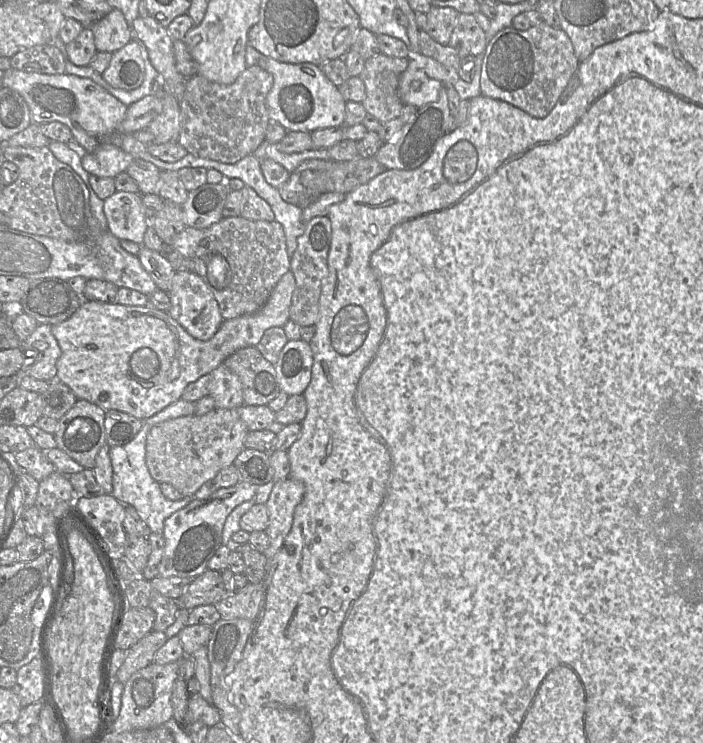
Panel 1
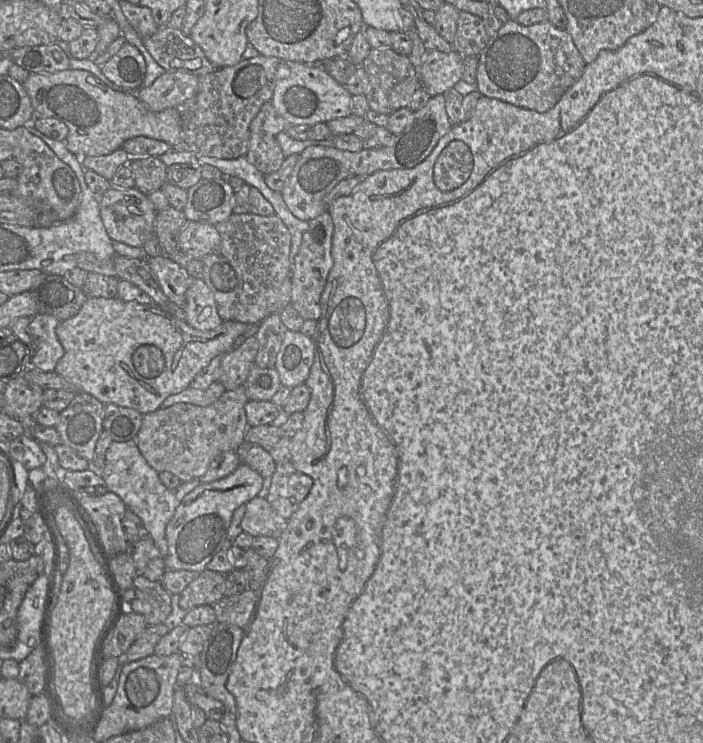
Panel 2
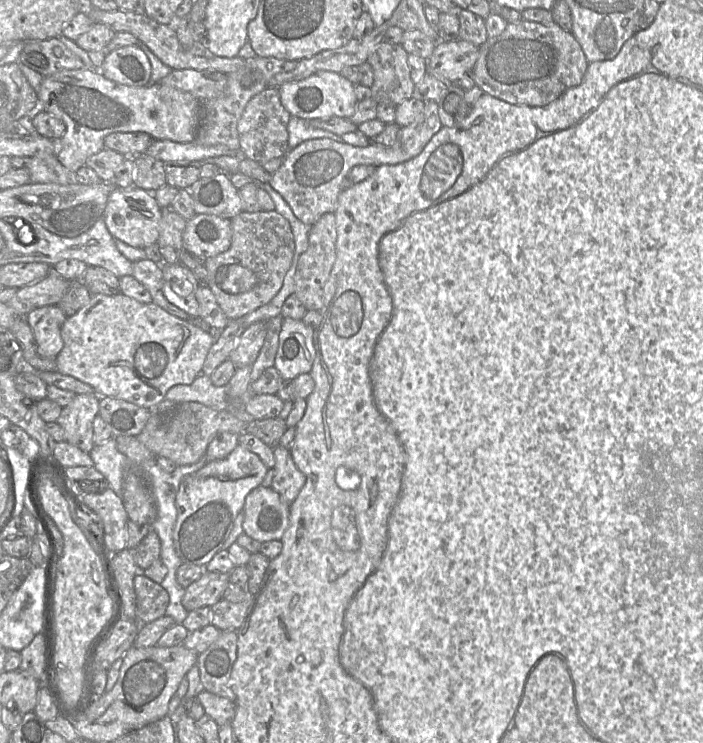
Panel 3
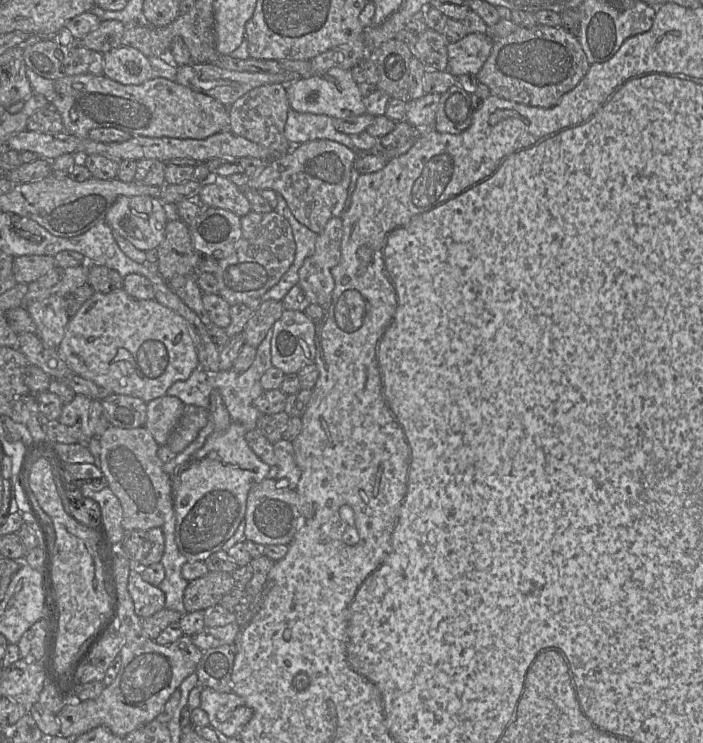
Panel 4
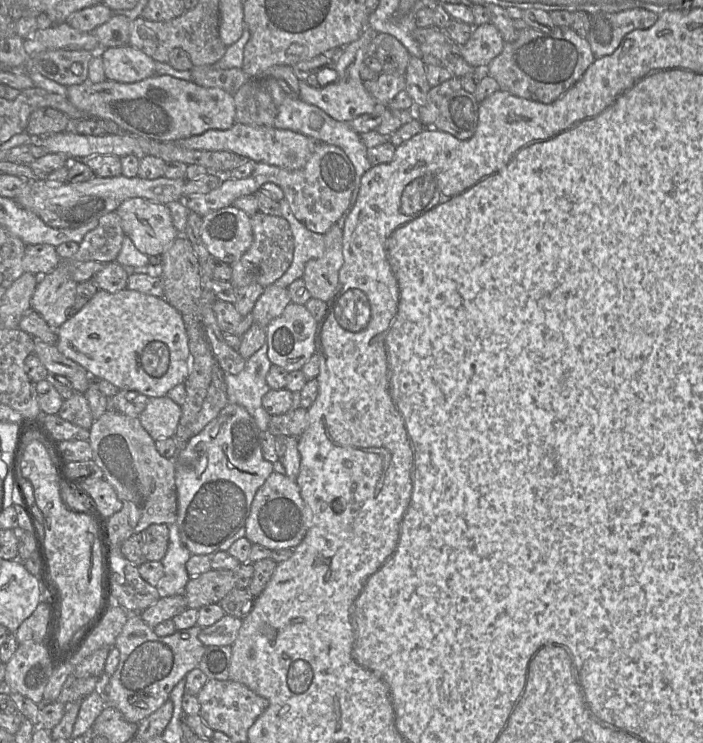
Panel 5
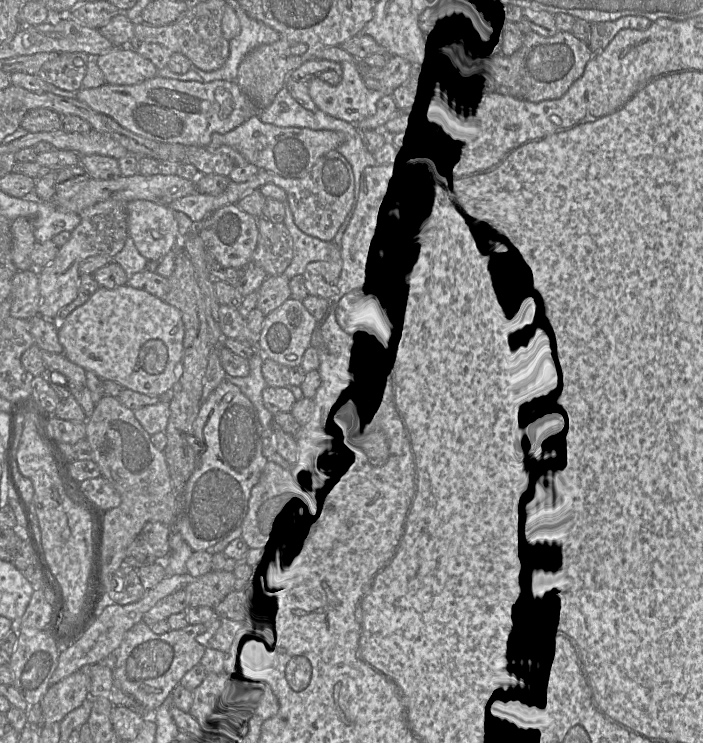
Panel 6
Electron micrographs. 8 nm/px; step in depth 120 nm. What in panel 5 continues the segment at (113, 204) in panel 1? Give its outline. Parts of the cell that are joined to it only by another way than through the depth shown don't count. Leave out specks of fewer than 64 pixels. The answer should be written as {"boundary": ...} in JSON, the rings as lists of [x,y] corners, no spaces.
{"boundary":[[[130,198],[116,209],[116,213],[124,234],[147,256],[162,255],[179,235],[164,204]]]}

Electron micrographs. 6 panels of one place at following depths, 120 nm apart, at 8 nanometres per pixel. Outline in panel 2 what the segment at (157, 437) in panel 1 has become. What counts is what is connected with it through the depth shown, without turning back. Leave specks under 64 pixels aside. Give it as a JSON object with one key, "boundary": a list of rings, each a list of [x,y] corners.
{"boundary":[[[244,387],[226,390],[207,407],[176,403],[143,415],[135,436],[136,445],[146,462],[158,473],[170,472],[183,483],[204,475],[211,461],[226,451],[236,451],[245,441],[249,425],[245,405],[249,401]]]}

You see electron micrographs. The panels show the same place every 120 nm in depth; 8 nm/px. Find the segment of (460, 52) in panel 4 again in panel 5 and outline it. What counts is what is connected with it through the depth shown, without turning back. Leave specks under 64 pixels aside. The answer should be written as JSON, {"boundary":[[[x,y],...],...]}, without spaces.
{"boundary":[[[488,23],[474,27],[469,40],[460,47],[460,52],[468,64],[482,73],[502,52],[504,44],[499,30]]]}

